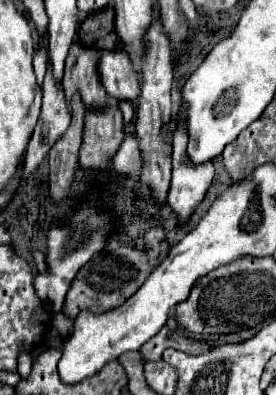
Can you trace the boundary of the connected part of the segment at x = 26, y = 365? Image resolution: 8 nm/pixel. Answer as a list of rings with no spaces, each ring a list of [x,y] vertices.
[[[21,351],[19,359],[17,359],[17,373],[21,377],[27,377],[31,371],[31,351]]]

